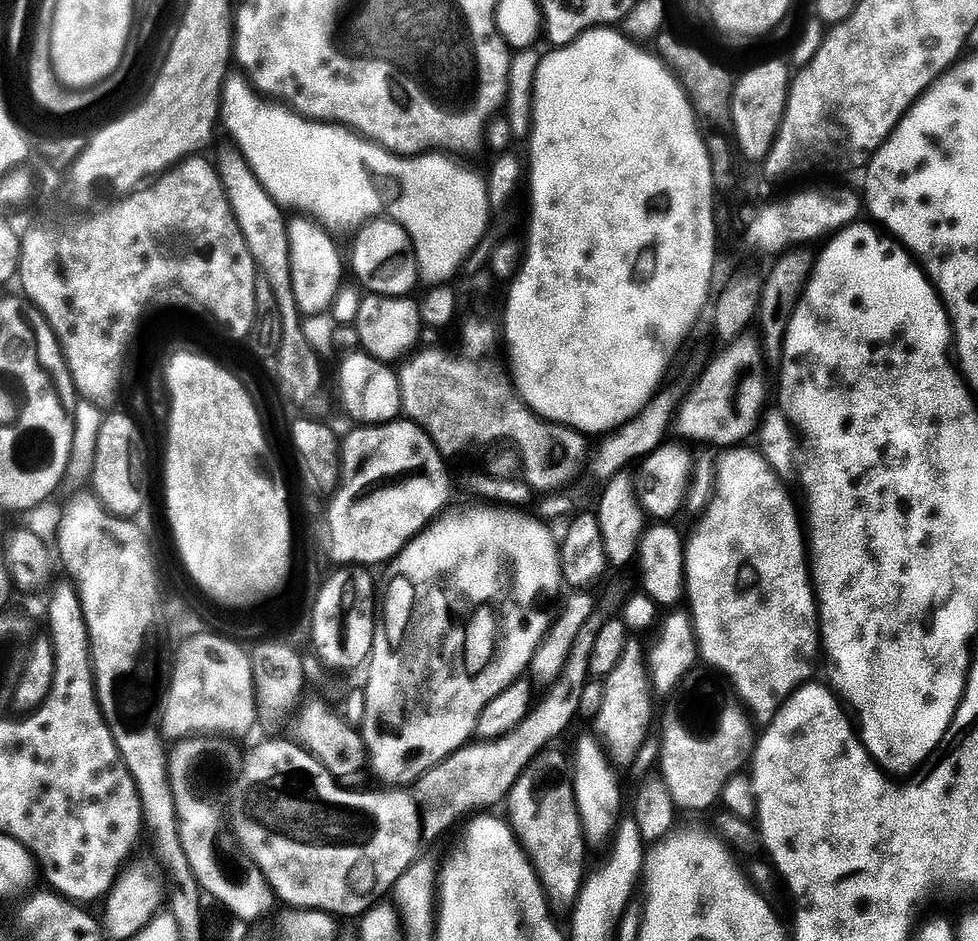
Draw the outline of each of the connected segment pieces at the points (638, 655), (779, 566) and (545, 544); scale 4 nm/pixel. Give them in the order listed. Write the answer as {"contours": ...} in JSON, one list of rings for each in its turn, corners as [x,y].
{"contours":[[[[629,639],[618,666],[603,677],[604,693],[600,696],[600,709],[596,712],[595,735],[602,741],[613,765],[635,765],[636,755],[642,745],[649,743],[648,731],[652,728],[652,677],[648,675],[646,648],[639,644],[639,639]]],[[[732,446],[729,452],[724,452],[720,456],[720,461],[715,461],[715,487],[711,493],[707,507],[703,509],[704,517],[700,520],[700,525],[692,532],[692,537],[687,537],[684,545],[684,586],[686,589],[686,604],[690,609],[690,615],[694,625],[699,626],[696,631],[696,644],[699,648],[699,659],[705,660],[712,669],[721,677],[728,676],[727,683],[731,685],[740,703],[744,705],[749,717],[757,725],[767,726],[778,714],[778,710],[783,706],[784,701],[792,695],[798,688],[804,687],[813,679],[812,671],[816,668],[816,652],[821,651],[822,641],[818,627],[818,597],[814,591],[813,581],[810,579],[810,560],[807,555],[795,552],[788,545],[788,536],[784,533],[784,523],[788,520],[788,515],[792,512],[792,500],[788,497],[788,492],[784,489],[781,473],[776,472],[768,465],[768,459],[759,451],[751,452],[748,446]]],[[[516,506],[484,507],[488,508],[468,508],[465,512],[454,513],[453,516],[441,515],[439,519],[415,536],[386,568],[388,581],[382,584],[382,599],[378,604],[378,627],[372,655],[369,656],[366,665],[368,685],[363,685],[362,688],[366,698],[362,735],[364,748],[368,752],[370,772],[372,768],[373,774],[384,783],[381,785],[392,790],[404,790],[415,784],[430,769],[437,768],[447,756],[451,756],[459,748],[465,747],[469,740],[476,736],[476,726],[482,710],[486,710],[488,703],[494,698],[498,698],[498,694],[502,694],[502,690],[515,684],[531,669],[532,660],[540,649],[540,643],[543,642],[544,635],[552,627],[554,619],[552,603],[556,599],[558,599],[557,601],[561,599],[560,588],[565,587],[557,537],[552,537],[552,532],[548,529],[551,527],[539,515],[531,516],[528,512],[519,512]]]]}

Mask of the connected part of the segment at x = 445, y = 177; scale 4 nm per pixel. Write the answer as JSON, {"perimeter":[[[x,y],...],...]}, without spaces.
{"perimeter":[[[243,74],[229,75],[224,81],[224,90],[220,93],[220,115],[222,124],[228,127],[228,132],[232,135],[232,140],[237,144],[239,155],[243,156],[244,161],[252,168],[252,172],[258,178],[258,182],[262,182],[262,186],[270,194],[270,198],[275,204],[280,205],[285,210],[291,210],[296,214],[311,216],[317,224],[328,229],[333,234],[339,232],[355,233],[363,224],[367,224],[369,220],[392,220],[398,226],[402,226],[402,230],[406,230],[406,234],[410,238],[410,242],[416,251],[416,261],[420,267],[421,277],[437,276],[435,279],[440,282],[452,282],[452,279],[461,275],[464,264],[468,257],[475,253],[480,243],[484,240],[484,235],[490,231],[492,221],[491,204],[488,201],[488,181],[482,175],[471,172],[464,164],[459,164],[457,157],[452,154],[443,152],[425,152],[422,156],[399,156],[396,152],[386,150],[381,144],[375,144],[372,140],[367,140],[361,136],[359,132],[353,132],[351,128],[344,127],[343,124],[326,124],[322,120],[308,120],[307,117],[301,116],[299,112],[293,112],[287,104],[283,102],[273,102],[271,99],[265,98],[261,93],[257,92],[252,86],[252,81]]]}

